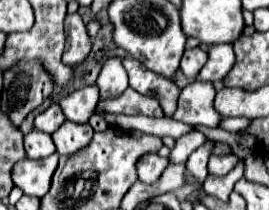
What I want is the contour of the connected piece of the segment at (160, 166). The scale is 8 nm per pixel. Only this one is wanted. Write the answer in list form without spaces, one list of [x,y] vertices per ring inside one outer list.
[[[144,154],[138,162],[138,178],[144,184],[154,184],[166,166],[168,166],[168,158],[162,158],[158,154]]]

